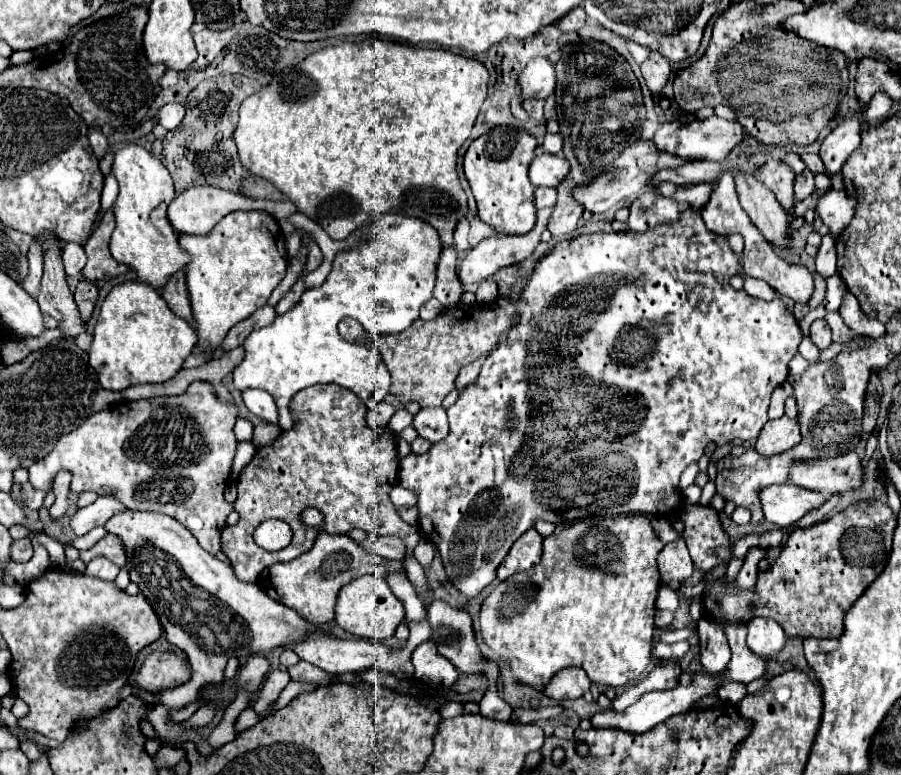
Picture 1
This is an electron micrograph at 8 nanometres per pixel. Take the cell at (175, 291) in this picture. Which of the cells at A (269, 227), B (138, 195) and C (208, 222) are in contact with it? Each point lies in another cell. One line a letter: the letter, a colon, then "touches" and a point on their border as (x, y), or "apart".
A: touches (189, 298)
B: touches (170, 278)
C: apart

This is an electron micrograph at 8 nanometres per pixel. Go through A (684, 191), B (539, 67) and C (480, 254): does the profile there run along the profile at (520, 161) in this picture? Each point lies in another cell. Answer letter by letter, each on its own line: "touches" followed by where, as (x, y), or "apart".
A: apart
B: apart
C: touches (520, 234)

